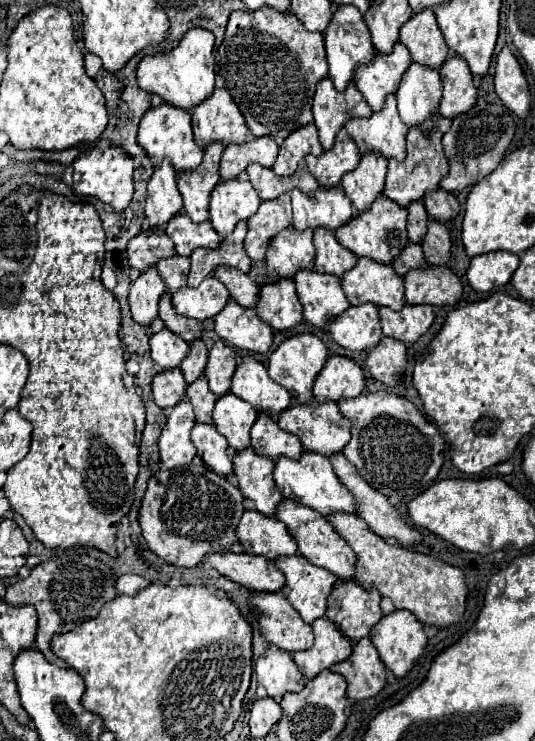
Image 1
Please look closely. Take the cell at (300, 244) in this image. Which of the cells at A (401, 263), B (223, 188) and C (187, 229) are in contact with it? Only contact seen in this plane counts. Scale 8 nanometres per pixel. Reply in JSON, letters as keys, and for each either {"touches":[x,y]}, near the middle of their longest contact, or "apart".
{"A":"apart","B":"apart","C":"apart"}

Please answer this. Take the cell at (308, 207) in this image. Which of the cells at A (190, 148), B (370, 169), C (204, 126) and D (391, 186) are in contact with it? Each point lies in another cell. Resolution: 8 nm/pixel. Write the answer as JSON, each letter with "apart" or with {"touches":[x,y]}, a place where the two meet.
{"A":"apart","B":{"touches":[348,198]},"C":"apart","D":"apart"}

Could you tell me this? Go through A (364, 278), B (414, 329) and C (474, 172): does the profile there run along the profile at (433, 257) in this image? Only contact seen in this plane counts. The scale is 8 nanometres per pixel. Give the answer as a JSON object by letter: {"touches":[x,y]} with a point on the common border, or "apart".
{"A":"apart","B":"apart","C":"apart"}

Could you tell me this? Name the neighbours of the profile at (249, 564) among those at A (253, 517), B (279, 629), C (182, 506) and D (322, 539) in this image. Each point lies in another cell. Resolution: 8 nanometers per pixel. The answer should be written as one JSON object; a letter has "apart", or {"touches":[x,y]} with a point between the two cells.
{"A":{"touches":[258,554]},"B":{"touches":[265,591]},"C":{"touches":[221,551]},"D":"apart"}

